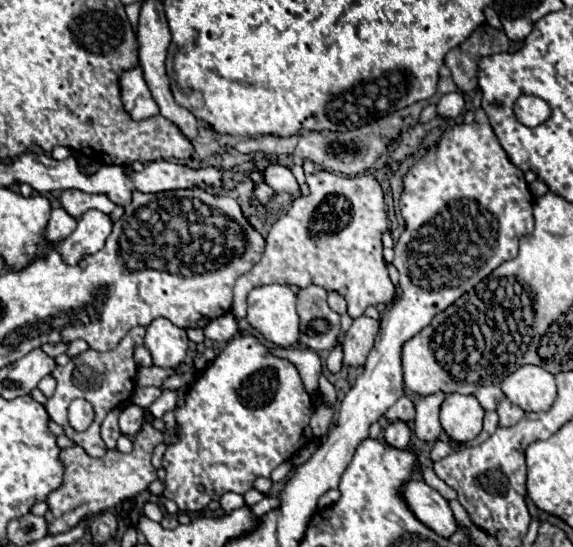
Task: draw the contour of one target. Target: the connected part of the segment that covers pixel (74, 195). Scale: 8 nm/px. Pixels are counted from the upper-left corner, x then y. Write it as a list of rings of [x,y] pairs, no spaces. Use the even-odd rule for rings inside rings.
[[[76,189],[64,191],[60,195],[60,203],[64,211],[68,211],[68,215],[72,215],[74,219],[80,219],[80,215],[84,215],[84,211],[88,209],[98,209],[98,211],[104,211],[106,215],[112,213],[110,199],[106,195],[90,195],[90,193],[82,193]]]

